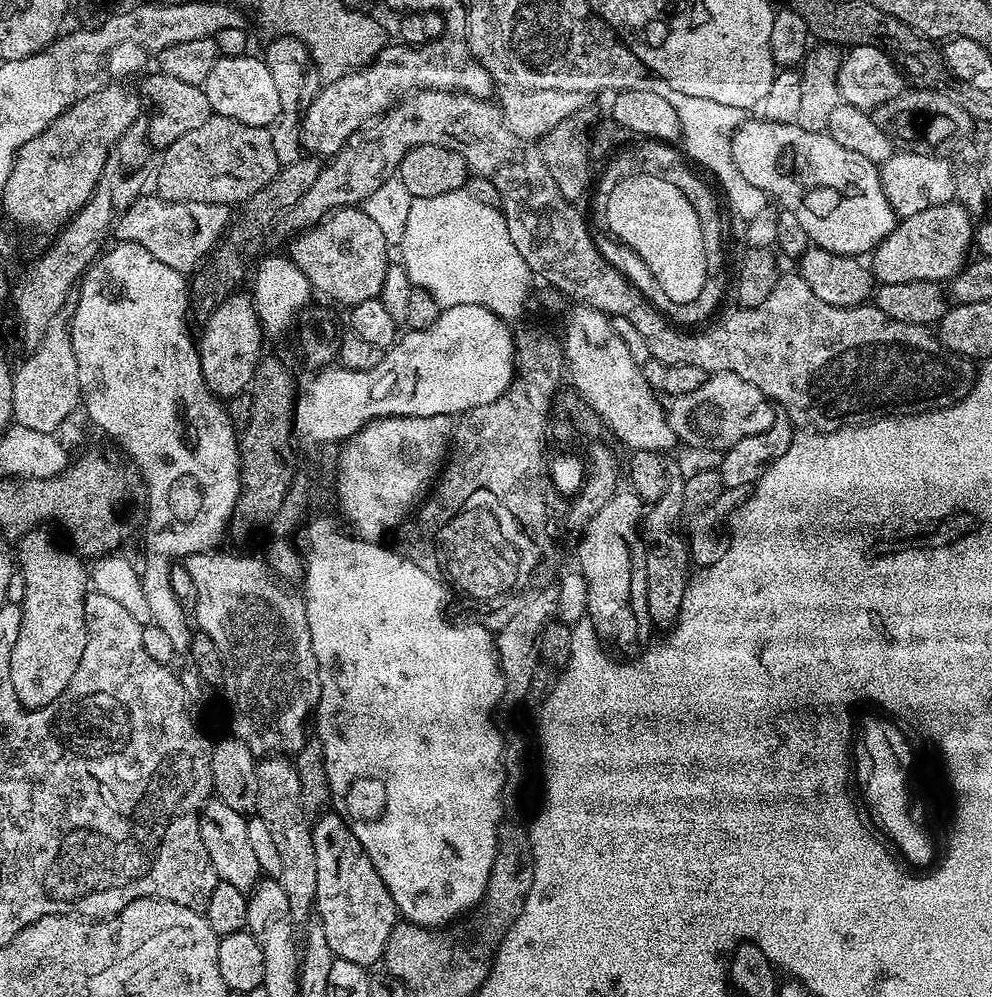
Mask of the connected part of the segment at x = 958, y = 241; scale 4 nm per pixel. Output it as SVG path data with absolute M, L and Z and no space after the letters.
M959 202L930 206L930 210L918 210L918 214L903 217L893 232L871 251L870 271L880 284L915 280L948 282L965 267L968 251L973 248L973 214Z

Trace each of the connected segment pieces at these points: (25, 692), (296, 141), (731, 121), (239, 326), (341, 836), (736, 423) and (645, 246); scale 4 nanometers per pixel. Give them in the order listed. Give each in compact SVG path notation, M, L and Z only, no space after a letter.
M44 531L29 532L18 544L18 570L26 578L26 598L20 605L20 629L10 654L10 682L23 708L35 704L48 708L59 701L88 641L84 600L90 591L89 569L81 557L55 544Z
M279 35L275 37L264 53L264 61L273 75L274 86L279 94L279 117L271 127L274 150L279 154L279 162L282 166L299 160L303 144L301 142L300 121L303 111L307 107L308 97L315 95L320 80L312 63L311 52L301 40L292 36Z
M649 77L644 86L665 99L677 111L681 134L680 142L685 155L716 176L733 212L744 222L757 216L768 203L768 195L742 176L733 158L733 134L747 120L747 109L727 106L722 102L711 101L710 98L693 97L691 94L680 93L680 91L674 90L670 82L660 77Z
M225 295L216 305L216 309L208 313L203 324L204 333L198 336L198 351L204 384L217 398L236 396L244 387L247 389L253 383L262 360L260 346L266 341L266 333L260 327L260 319L256 316L256 306L251 295Z
M335 812L326 813L321 813L312 827L317 867L314 910L335 957L368 968L383 957L385 944L398 923L396 904L348 824Z
M729 372L711 373L698 390L675 397L671 404L666 412L668 421L677 441L687 447L729 448L743 436L765 432L774 426L777 414L773 401L764 396L758 386Z
M634 176L617 182L606 195L608 201L602 216L608 223L607 231L638 254L646 266L650 266L650 274L654 274L666 296L675 302L691 302L698 294L702 294L702 286L709 277L702 246L702 230L698 226L698 214L694 214L694 206L690 206L682 190L678 190L678 186L670 186L670 182L662 178Z

